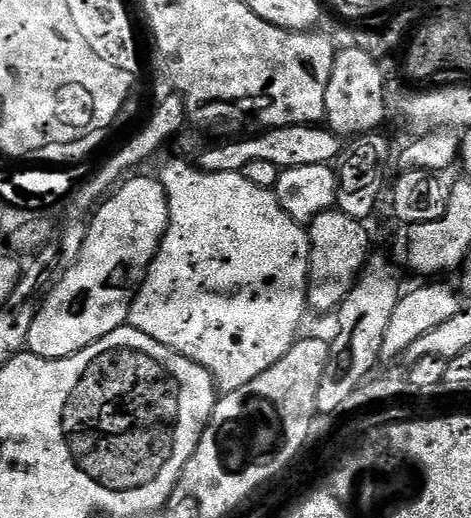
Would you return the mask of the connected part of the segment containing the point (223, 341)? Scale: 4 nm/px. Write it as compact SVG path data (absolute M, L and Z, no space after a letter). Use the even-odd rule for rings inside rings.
M171 160L157 172L157 179L167 189L169 222L163 241L159 244L159 253L151 263L151 268L147 271L142 286L139 287L139 293L131 304L129 324L130 327L149 334L149 338L157 338L157 342L169 346L169 350L209 370L216 385L224 393L229 393L245 386L245 382L253 382L257 374L265 374L269 366L281 362L281 358L285 358L287 351L295 345L295 341L300 339L299 323L302 322L303 315L309 312L307 281L311 269L311 238L304 225L289 218L289 214L285 212L272 189L253 186L253 182L249 182L249 178L245 178L242 172L205 172L194 163L191 164L186 164L183 160Z

